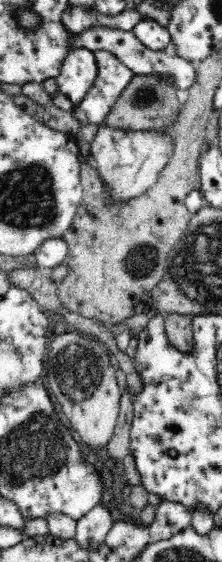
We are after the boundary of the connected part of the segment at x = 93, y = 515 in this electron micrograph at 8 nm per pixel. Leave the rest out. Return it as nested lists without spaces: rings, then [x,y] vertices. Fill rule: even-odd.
[[[99,504],[90,509],[76,522],[76,539],[79,544],[101,544],[113,526],[113,515],[105,505]]]

